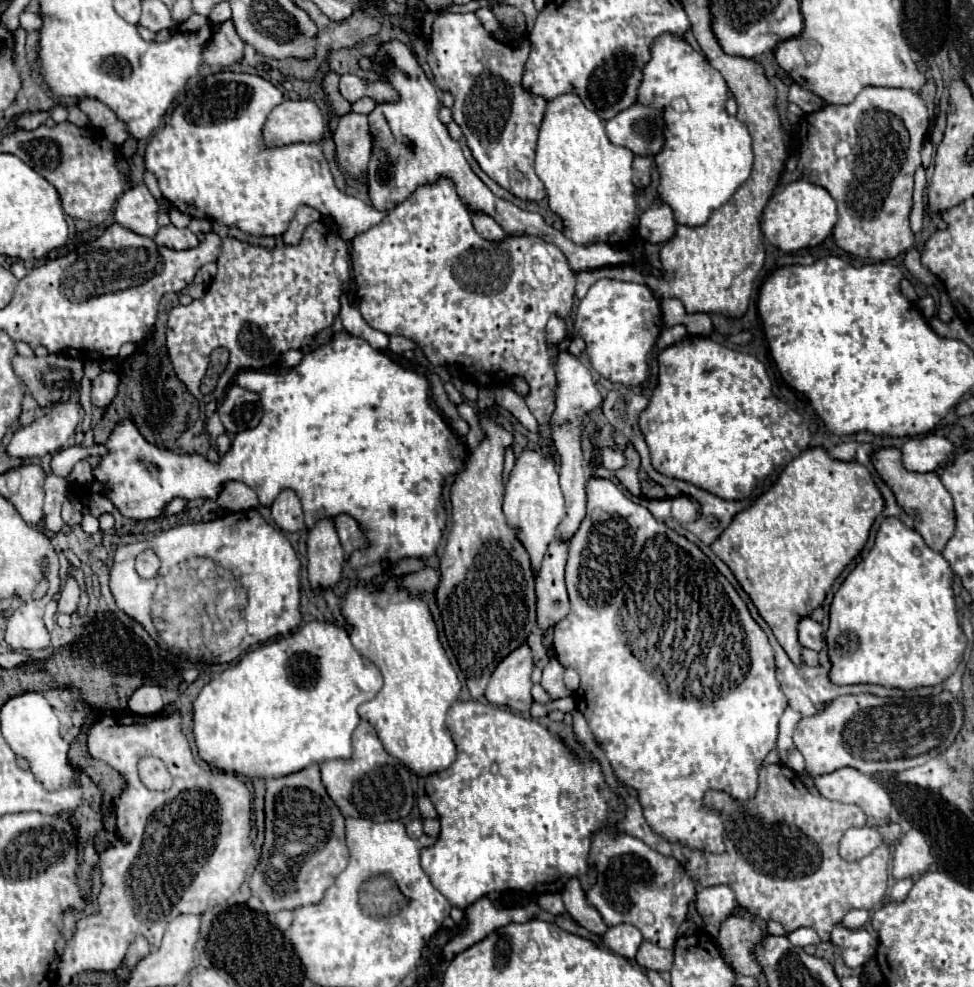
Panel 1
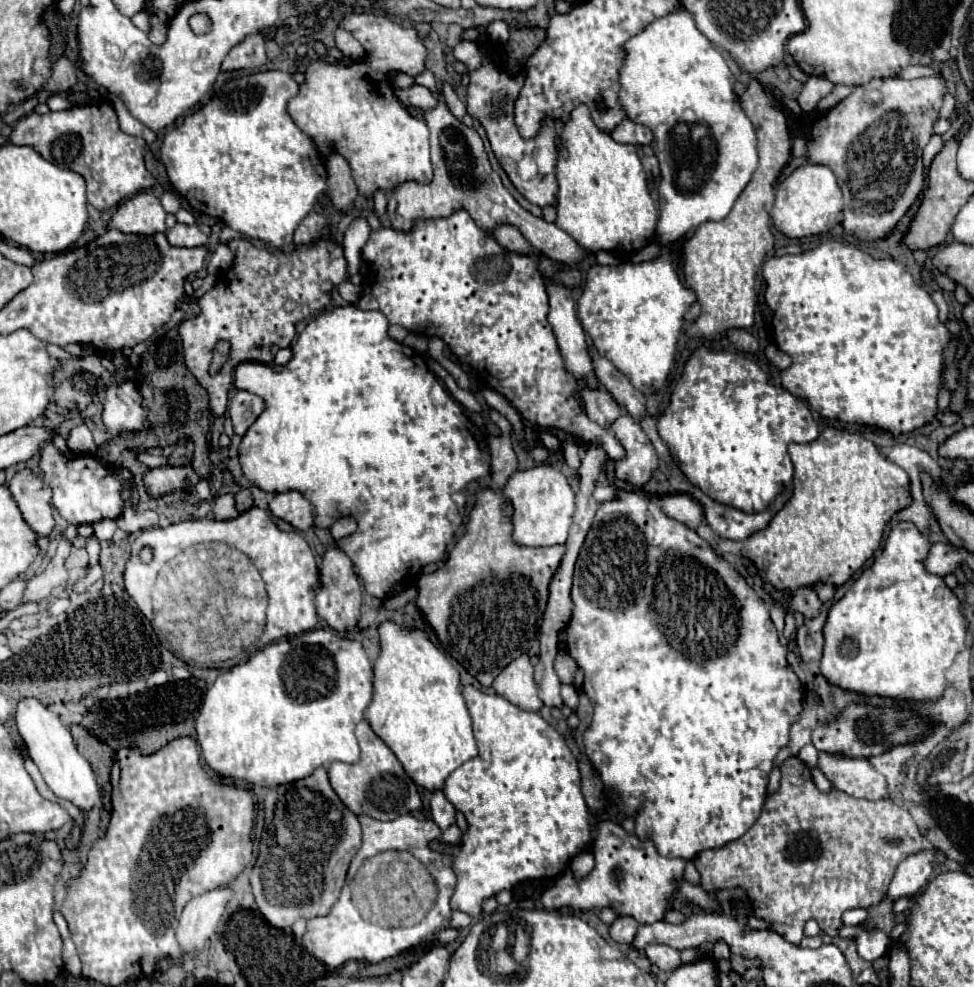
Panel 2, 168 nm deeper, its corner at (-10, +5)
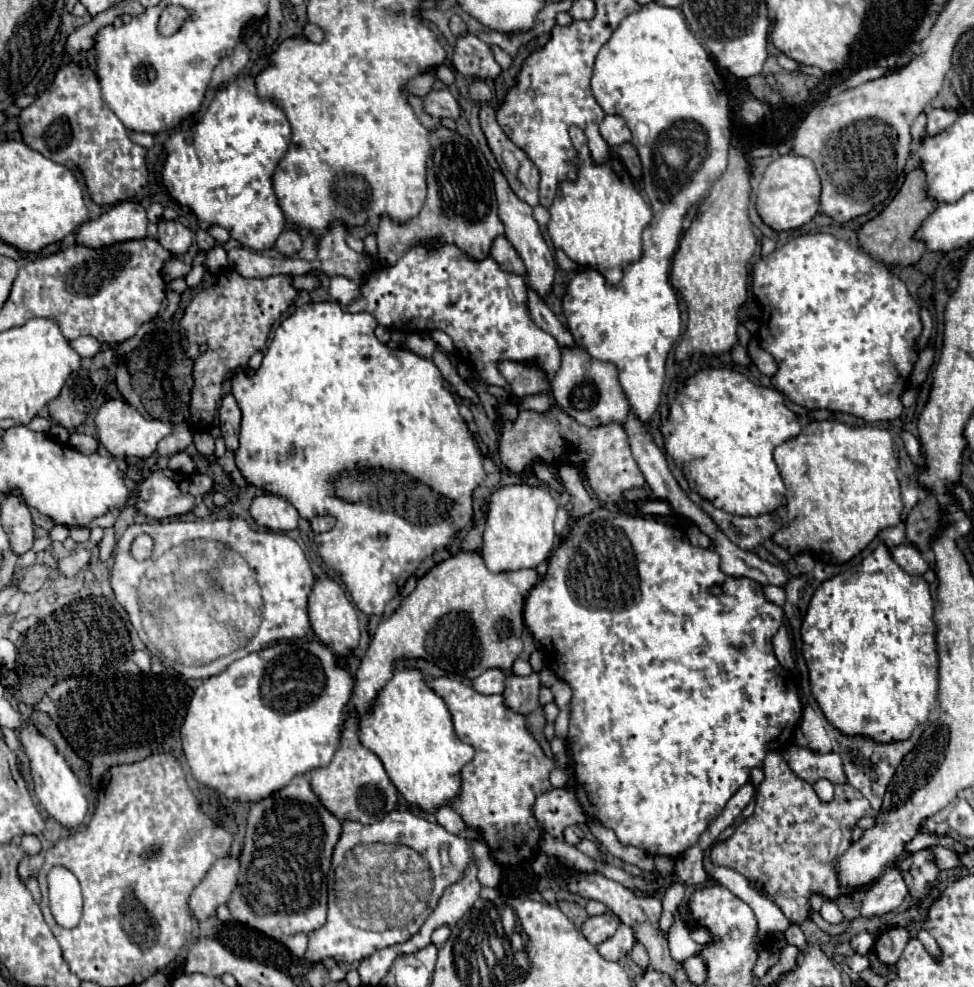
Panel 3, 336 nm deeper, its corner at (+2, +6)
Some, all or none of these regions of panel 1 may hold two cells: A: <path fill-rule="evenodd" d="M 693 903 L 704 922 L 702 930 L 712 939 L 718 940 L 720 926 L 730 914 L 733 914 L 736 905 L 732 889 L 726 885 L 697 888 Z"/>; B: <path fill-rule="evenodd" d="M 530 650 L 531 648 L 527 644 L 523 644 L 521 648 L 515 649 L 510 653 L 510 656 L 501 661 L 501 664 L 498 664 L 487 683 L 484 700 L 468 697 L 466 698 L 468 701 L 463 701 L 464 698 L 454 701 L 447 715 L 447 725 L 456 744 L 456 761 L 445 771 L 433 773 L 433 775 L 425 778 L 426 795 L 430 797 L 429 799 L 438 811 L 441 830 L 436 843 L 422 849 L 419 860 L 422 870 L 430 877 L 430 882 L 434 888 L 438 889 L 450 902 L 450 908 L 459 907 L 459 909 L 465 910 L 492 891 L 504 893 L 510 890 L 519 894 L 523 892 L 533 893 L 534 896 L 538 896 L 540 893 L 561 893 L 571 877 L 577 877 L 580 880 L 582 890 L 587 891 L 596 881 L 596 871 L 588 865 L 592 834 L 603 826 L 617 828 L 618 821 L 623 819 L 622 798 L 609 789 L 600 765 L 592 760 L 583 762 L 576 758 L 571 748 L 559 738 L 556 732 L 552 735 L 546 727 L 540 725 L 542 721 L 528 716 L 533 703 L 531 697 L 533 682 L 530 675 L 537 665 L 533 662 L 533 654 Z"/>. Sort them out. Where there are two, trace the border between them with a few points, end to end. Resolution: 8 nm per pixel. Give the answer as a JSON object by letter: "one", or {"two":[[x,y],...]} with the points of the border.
{"A":"one","B":{"two":[[483,700],[505,707],[527,715]]}}

